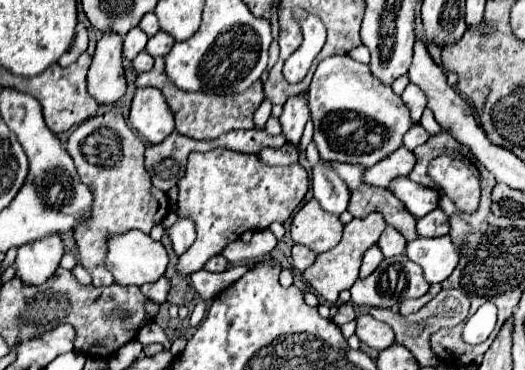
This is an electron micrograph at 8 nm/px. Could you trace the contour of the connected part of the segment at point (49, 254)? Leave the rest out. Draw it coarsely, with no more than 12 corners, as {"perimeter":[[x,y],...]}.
{"perimeter":[[57,234],[19,246],[17,278],[43,284],[63,256]]}

